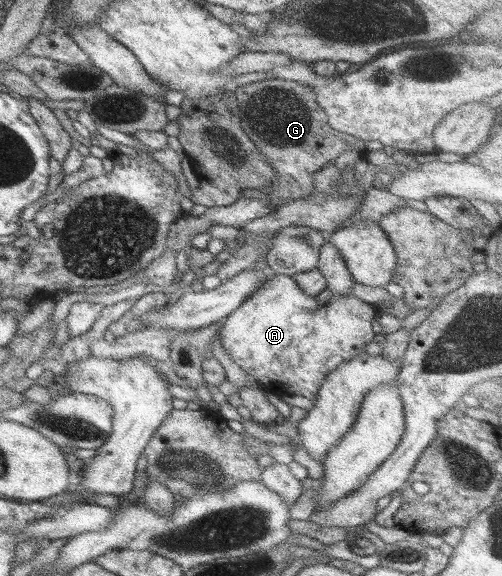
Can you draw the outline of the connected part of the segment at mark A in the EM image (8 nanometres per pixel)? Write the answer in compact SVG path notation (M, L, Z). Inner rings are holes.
M271 273L261 288L222 320L217 336L228 358L247 376L251 376L263 392L271 392L277 396L304 396L313 400L320 383L331 370L364 351L364 346L375 334L373 320L374 310L371 305L350 293L330 297L327 303L318 305L316 297L308 296L291 277Z

